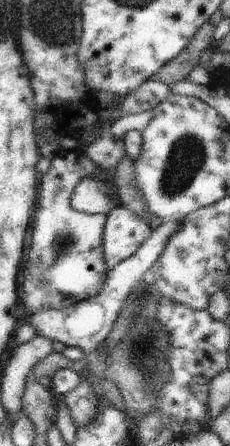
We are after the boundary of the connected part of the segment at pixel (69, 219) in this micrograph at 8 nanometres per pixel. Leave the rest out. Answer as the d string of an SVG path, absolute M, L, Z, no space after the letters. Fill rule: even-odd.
M78 149L59 152L51 158L48 171L40 174L30 258L22 270L20 312L62 310L104 290L107 270L102 241L107 214L85 213L71 207L71 196L78 183L90 175L103 175L99 170L83 149Z

